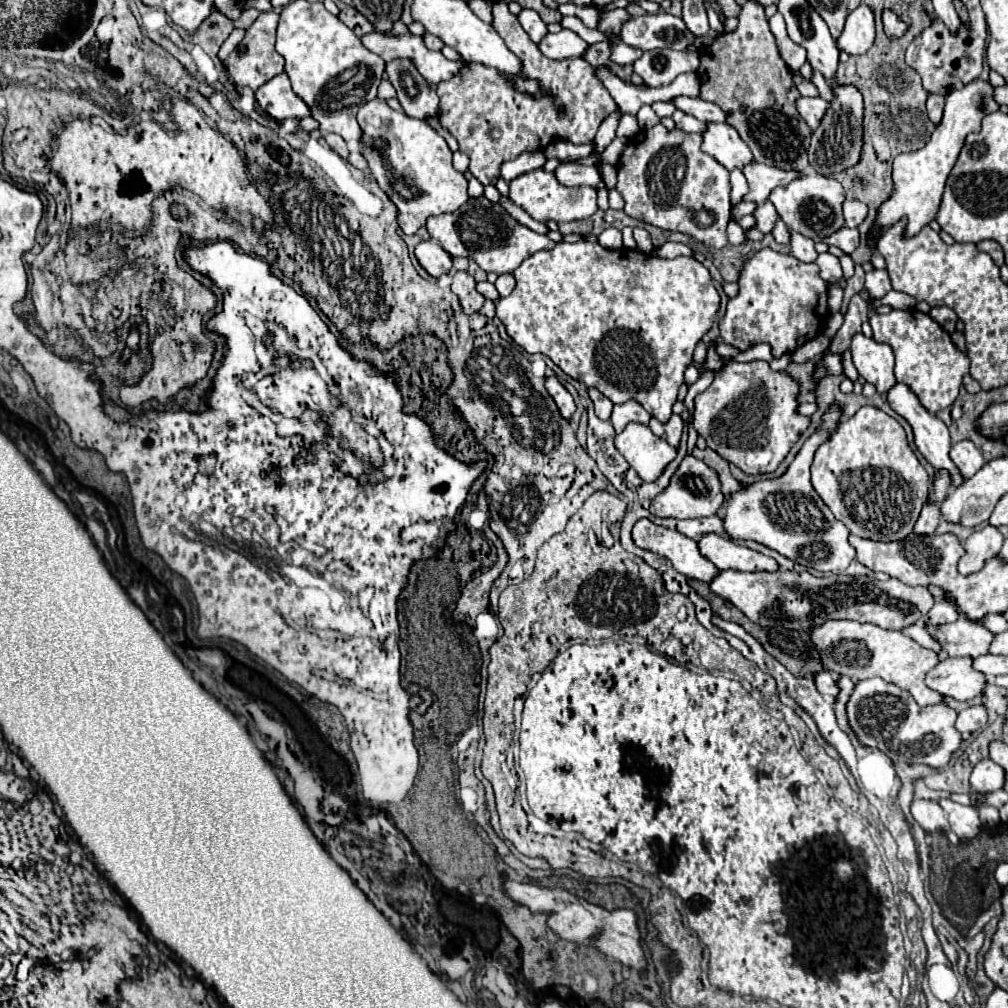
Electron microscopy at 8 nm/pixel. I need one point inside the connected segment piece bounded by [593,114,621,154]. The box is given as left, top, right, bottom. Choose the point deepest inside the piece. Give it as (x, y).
(606, 133)

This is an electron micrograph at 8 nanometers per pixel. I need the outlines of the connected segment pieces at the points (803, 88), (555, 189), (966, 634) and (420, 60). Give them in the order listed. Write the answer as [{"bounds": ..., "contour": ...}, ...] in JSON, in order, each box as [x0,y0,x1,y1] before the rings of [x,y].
[{"bounds":[793,72,817,96],"contour":[[[793,72],[793,80],[795,80],[795,88],[799,88],[801,96],[817,96],[817,88],[809,80],[805,80],[799,72]]]},{"bounds":[509,168,597,222],"contour":[[[543,168],[531,170],[523,176],[517,176],[515,180],[511,180],[509,184],[509,200],[517,206],[521,206],[531,218],[545,222],[545,220],[553,220],[553,222],[571,222],[571,220],[583,220],[595,214],[597,210],[597,190],[595,188],[567,188],[561,186],[555,180],[553,172],[545,172]]]},{"bounds":[925,618,993,658],"contour":[[[959,618],[953,624],[941,624],[941,626],[925,626],[927,632],[941,644],[943,650],[947,650],[949,656],[953,658],[963,658],[971,656],[977,658],[981,654],[987,654],[989,644],[993,640],[993,634],[979,626],[973,624],[965,618]]]},{"bounds":[359,30,461,84],"contour":[[[373,30],[369,34],[363,34],[359,40],[365,48],[379,54],[385,62],[391,62],[397,58],[411,60],[417,66],[419,74],[429,84],[439,84],[443,80],[449,80],[461,68],[459,62],[451,62],[441,52],[429,50],[423,42],[423,36],[415,36],[415,34],[397,36],[391,32]]]}]

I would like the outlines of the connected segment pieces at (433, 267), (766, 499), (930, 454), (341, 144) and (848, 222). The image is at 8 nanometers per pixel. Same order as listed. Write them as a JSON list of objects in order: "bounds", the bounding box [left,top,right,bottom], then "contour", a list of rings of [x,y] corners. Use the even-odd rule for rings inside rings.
[{"bounds":[415,240,451,278],"contour":[[[435,240],[419,242],[415,246],[415,258],[435,278],[451,270],[451,256],[439,244],[435,244]]]},{"bounds":[723,402,855,572],"contour":[[[833,402],[821,416],[821,424],[815,432],[803,442],[795,460],[789,464],[787,472],[779,478],[767,478],[753,484],[743,484],[741,490],[725,498],[723,508],[723,528],[733,540],[753,540],[759,542],[781,556],[795,560],[803,566],[815,568],[819,572],[843,572],[855,558],[855,548],[847,542],[849,530],[843,522],[835,520],[833,512],[825,506],[819,494],[811,486],[811,462],[813,454],[837,428],[843,406]],[[811,544],[817,544],[817,550],[809,550]]]},{"bounds":[887,382,963,486],"contour":[[[897,382],[895,386],[891,386],[891,388],[887,390],[887,402],[889,402],[889,406],[891,406],[899,416],[903,416],[903,418],[911,424],[913,434],[915,434],[915,444],[917,444],[919,452],[927,458],[927,462],[929,462],[933,468],[945,468],[945,470],[949,470],[951,476],[953,476],[953,486],[959,486],[959,484],[963,482],[963,478],[959,476],[955,464],[953,464],[951,458],[949,458],[951,442],[949,442],[949,430],[947,430],[947,426],[943,424],[943,420],[939,420],[935,414],[931,416],[931,414],[921,406],[921,402],[919,402],[917,396],[913,394],[913,390],[911,390],[907,384],[903,384],[903,382]]]},{"bounds":[325,134,349,158],"contour":[[[325,134],[325,140],[327,140],[327,144],[331,146],[331,150],[335,150],[341,158],[347,158],[347,156],[349,156],[347,144],[345,144],[345,140],[343,140],[339,134]]]},{"bounds":[843,200,867,228],"contour":[[[845,200],[843,202],[843,216],[845,216],[845,226],[855,228],[867,216],[867,206],[859,200]]]}]

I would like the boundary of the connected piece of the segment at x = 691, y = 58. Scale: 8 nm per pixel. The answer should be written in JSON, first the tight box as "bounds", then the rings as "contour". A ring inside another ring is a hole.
{"bounds":[633,48,697,86],"contour":[[[663,48],[655,52],[643,52],[643,56],[635,60],[633,70],[643,78],[647,86],[663,86],[671,84],[683,72],[695,72],[697,66],[697,52],[677,52]]]}

